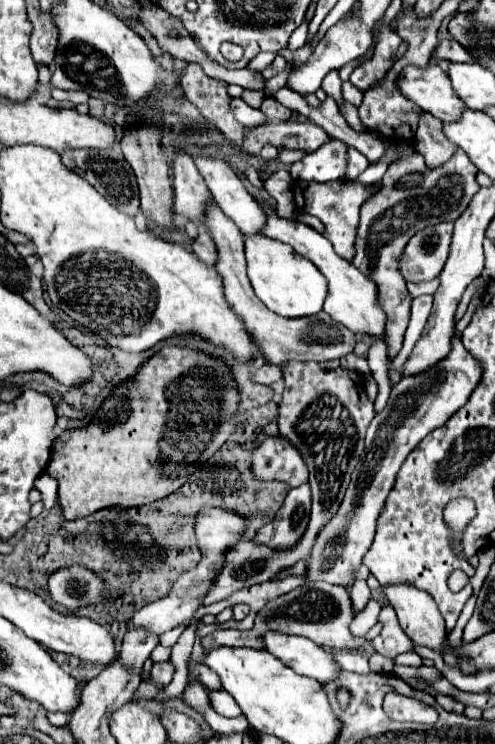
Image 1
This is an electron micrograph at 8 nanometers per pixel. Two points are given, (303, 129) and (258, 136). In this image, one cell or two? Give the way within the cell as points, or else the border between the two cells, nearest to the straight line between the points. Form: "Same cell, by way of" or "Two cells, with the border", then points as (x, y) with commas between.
Same cell, by way of (281, 130)

